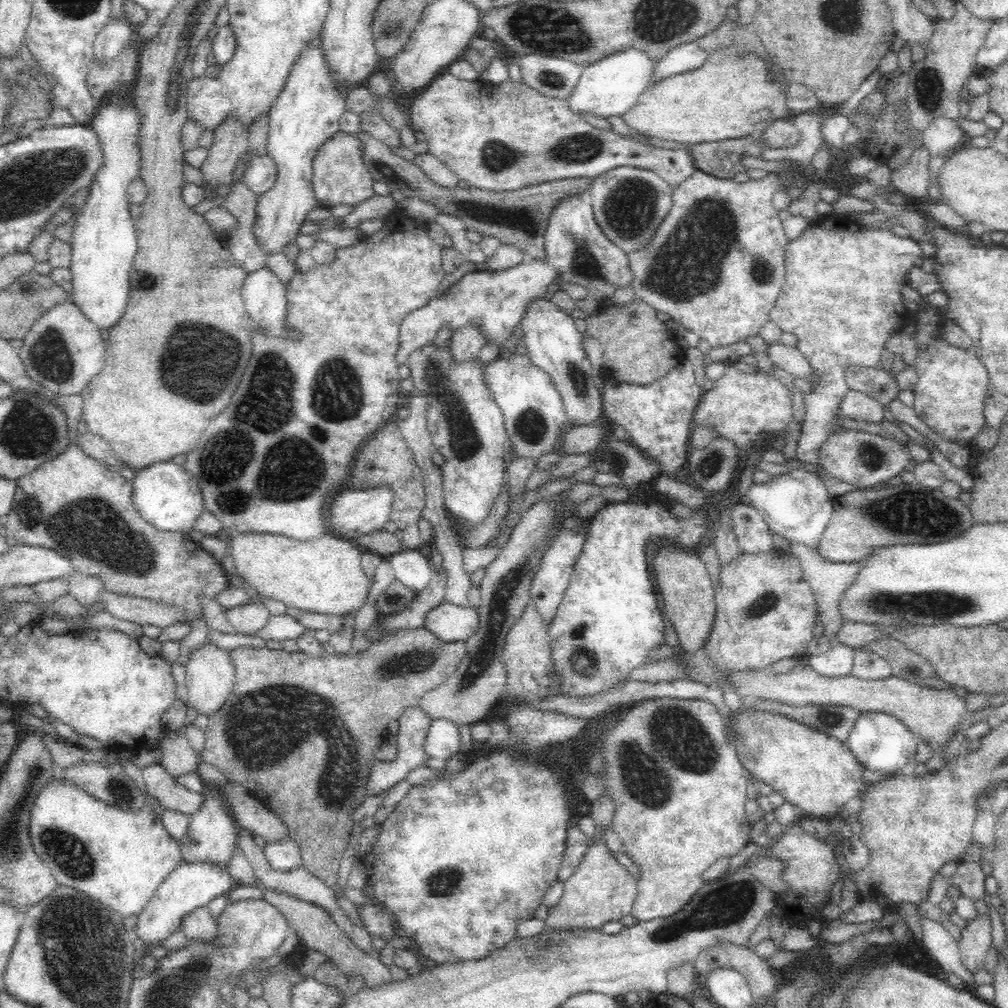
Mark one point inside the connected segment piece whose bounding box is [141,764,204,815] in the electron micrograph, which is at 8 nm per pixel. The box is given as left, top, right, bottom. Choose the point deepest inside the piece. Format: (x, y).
(160, 785)

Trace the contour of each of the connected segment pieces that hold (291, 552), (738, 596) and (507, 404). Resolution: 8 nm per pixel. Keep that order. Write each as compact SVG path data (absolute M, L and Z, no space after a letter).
M244 532L231 534L227 544L232 550L229 562L234 564L237 574L260 595L280 600L287 607L293 606L322 615L344 617L355 613L368 600L371 584L361 563L362 554L366 551L348 540L343 540L342 537L328 534L312 540L292 540L284 535Z
M776 550L770 555L741 554L730 564L720 564L718 584L714 584L716 619L702 649L711 664L733 670L767 670L781 658L800 658L807 652L816 624L818 607L808 581L803 577L800 561Z
M519 351L508 358L497 357L484 368L484 381L492 389L494 401L502 411L514 458L538 460L539 456L558 447L561 432L569 426L563 400L550 375L532 363L528 354Z

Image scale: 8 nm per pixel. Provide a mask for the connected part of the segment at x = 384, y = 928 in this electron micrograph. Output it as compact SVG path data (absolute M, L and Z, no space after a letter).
M360 905L358 913L360 919L364 921L364 930L368 931L370 936L377 934L383 939L392 938L396 935L396 928L400 928L392 911L386 905Z

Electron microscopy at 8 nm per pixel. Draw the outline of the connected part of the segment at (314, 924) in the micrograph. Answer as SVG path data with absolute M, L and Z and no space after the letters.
M257 878L255 887L261 890L263 899L268 904L275 906L286 917L290 930L293 929L300 936L306 948L312 948L312 950L327 955L330 958L329 960L333 962L334 967L338 967L347 978L350 978L352 974L362 974L365 979L365 988L374 988L374 986L382 986L382 984L390 984L394 981L389 968L386 968L379 958L366 955L338 928L326 907L308 903L308 901L294 895L264 887L264 884L260 883L260 879Z

